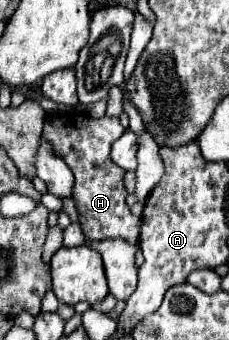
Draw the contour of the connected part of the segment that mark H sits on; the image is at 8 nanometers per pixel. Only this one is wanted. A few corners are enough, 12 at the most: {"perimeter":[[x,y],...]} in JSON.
{"perimeter":[[46,116],[42,138],[74,172],[86,238],[136,242],[110,158],[120,118]]}

